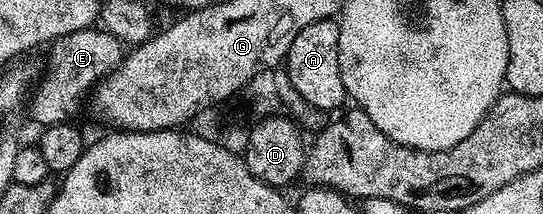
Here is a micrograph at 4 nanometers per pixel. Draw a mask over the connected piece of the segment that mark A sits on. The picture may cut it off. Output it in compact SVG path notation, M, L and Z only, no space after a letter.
M324 18L307 24L307 28L303 28L289 46L287 69L295 92L299 92L299 96L317 110L332 112L347 102L343 76L339 72L338 23L333 18Z

